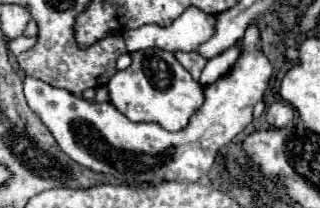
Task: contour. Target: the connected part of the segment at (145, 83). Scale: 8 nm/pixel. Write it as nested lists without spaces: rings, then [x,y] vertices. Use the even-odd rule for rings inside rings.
[[[150,48],[130,56],[132,64],[126,70],[116,72],[106,84],[112,104],[132,122],[154,122],[170,132],[186,128],[186,122],[190,122],[194,110],[198,110],[204,102],[202,84],[190,78],[190,72],[178,64],[172,52]]]

